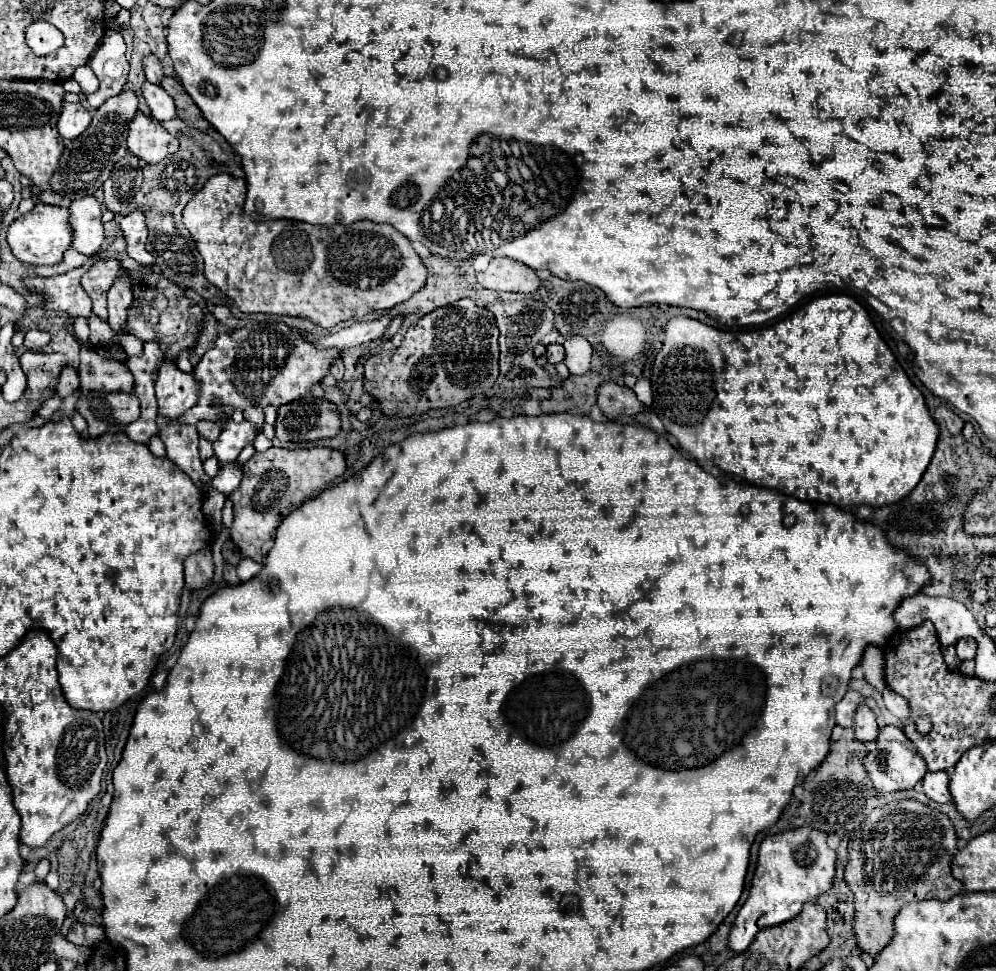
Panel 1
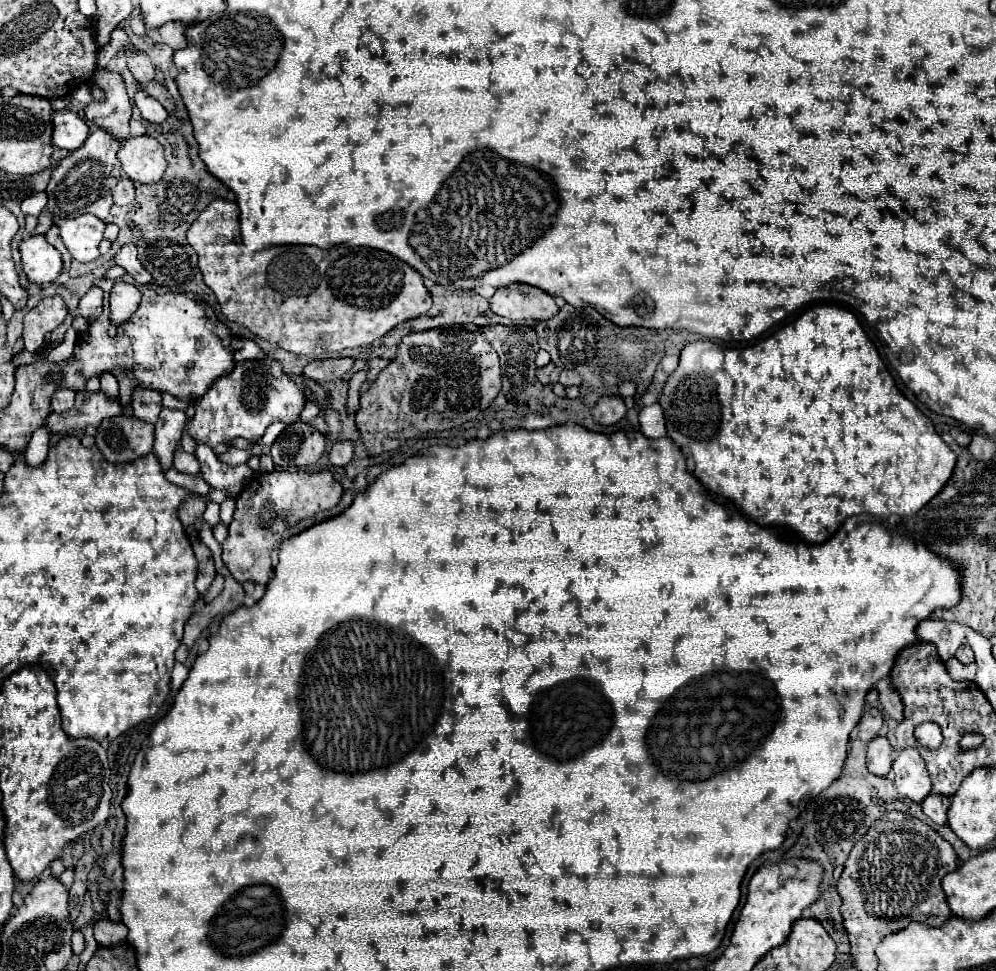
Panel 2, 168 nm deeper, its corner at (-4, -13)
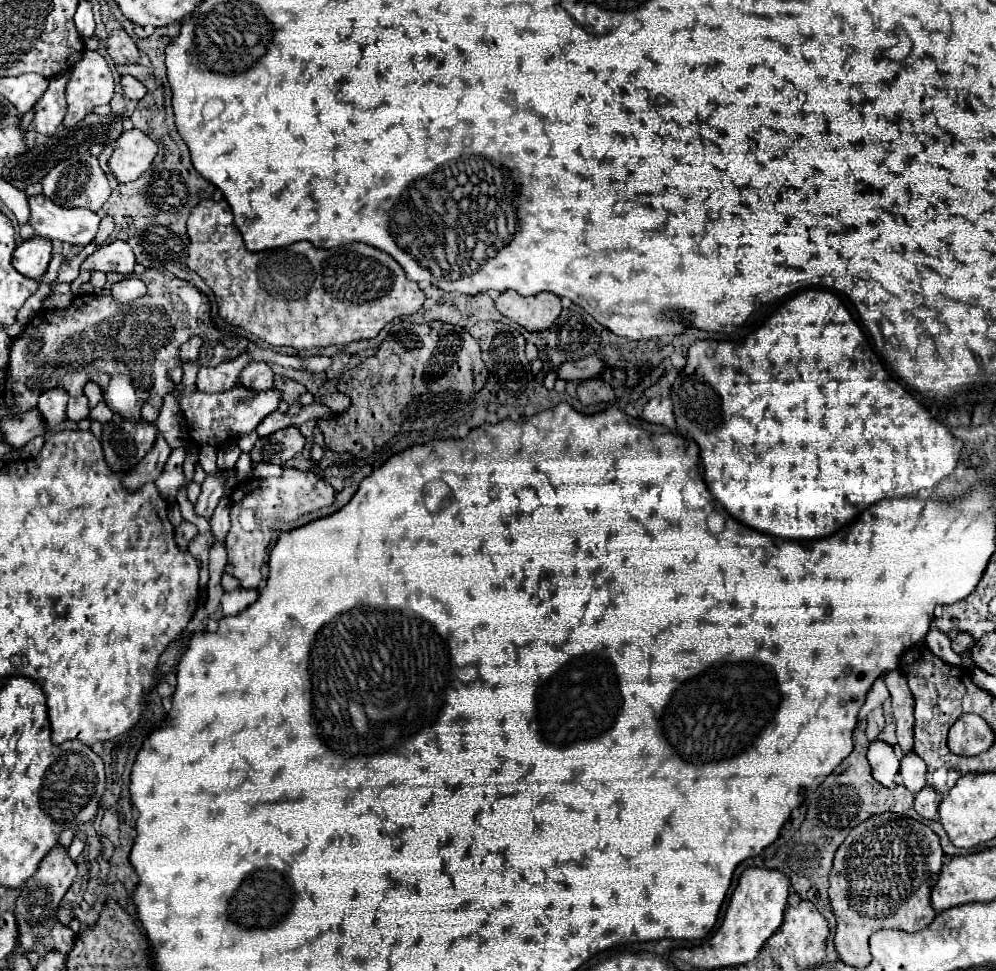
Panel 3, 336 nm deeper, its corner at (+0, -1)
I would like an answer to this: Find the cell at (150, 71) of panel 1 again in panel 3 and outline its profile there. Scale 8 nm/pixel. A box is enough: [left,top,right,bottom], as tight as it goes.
[107,29,141,65]

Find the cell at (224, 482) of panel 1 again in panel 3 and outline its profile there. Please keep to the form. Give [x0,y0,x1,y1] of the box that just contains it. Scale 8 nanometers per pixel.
[211,497,231,539]

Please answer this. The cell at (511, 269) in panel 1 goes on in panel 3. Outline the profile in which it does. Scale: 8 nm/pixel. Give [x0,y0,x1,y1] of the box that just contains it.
[495,291,561,331]

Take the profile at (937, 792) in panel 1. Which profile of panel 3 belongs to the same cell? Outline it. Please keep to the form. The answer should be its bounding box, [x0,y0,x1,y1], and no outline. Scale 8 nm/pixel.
[915,787,943,821]

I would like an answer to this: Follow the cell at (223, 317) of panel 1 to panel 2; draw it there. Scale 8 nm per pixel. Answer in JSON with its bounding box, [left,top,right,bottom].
[241,339,265,361]

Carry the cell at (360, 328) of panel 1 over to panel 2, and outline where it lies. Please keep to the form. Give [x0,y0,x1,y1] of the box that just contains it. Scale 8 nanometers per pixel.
[305,359,353,383]

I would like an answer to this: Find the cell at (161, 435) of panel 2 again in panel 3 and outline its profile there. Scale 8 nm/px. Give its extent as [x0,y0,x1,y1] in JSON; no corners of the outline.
[125,433,171,491]

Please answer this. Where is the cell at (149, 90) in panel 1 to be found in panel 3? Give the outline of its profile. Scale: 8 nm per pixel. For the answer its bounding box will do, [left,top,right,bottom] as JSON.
[121,75,147,101]

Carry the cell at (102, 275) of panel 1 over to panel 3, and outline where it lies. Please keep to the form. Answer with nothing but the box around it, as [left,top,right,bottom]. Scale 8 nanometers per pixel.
[7,269,247,417]

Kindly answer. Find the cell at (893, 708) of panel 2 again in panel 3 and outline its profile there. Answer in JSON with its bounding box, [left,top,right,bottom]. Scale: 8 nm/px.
[883,669,913,753]

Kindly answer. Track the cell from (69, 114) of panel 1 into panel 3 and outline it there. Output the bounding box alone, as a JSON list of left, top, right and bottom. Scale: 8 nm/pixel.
[33,75,69,135]

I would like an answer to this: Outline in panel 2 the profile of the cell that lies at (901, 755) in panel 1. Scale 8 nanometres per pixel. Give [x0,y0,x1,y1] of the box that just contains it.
[893,749,931,803]

